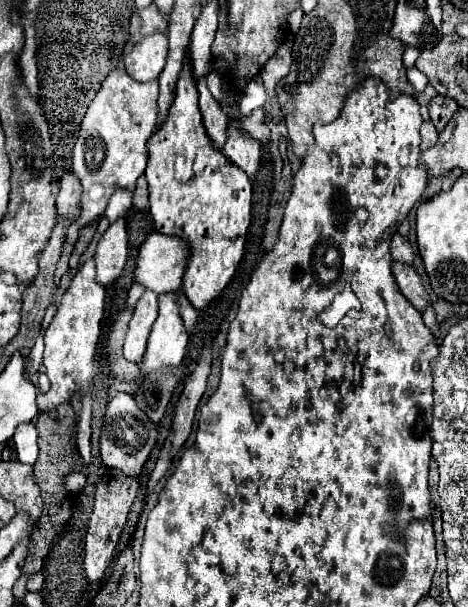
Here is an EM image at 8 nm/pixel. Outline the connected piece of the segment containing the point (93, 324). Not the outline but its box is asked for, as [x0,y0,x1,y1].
[36,259,106,465]

